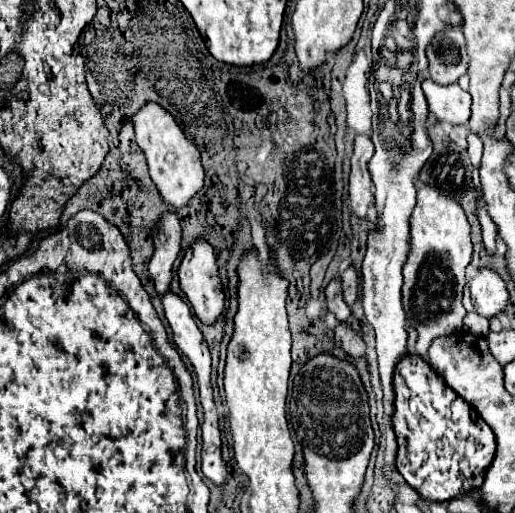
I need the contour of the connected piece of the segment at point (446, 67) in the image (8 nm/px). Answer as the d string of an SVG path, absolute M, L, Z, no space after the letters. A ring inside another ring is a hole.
M446 26L444 30L436 32L426 48L426 56L430 62L430 78L438 84L458 82L458 78L466 74L470 62L466 52L466 38L456 26Z

